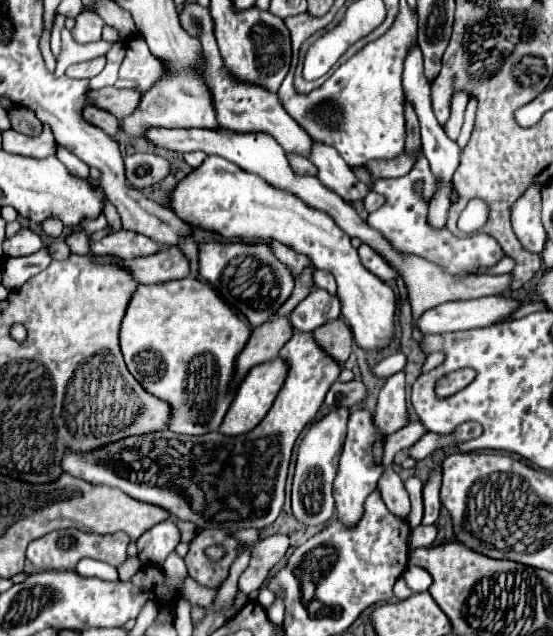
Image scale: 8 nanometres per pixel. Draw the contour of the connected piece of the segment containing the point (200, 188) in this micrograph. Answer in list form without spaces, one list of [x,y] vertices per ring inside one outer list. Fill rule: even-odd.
[[[207,156],[199,168],[177,184],[171,194],[171,208],[185,222],[217,232],[223,238],[273,238],[305,254],[319,270],[329,270],[335,276],[341,310],[355,334],[357,346],[365,352],[379,352],[393,342],[395,292],[381,278],[375,278],[375,274],[365,270],[359,262],[357,248],[329,214],[305,206],[299,198],[275,190],[259,180],[259,176],[241,170],[219,156]]]

